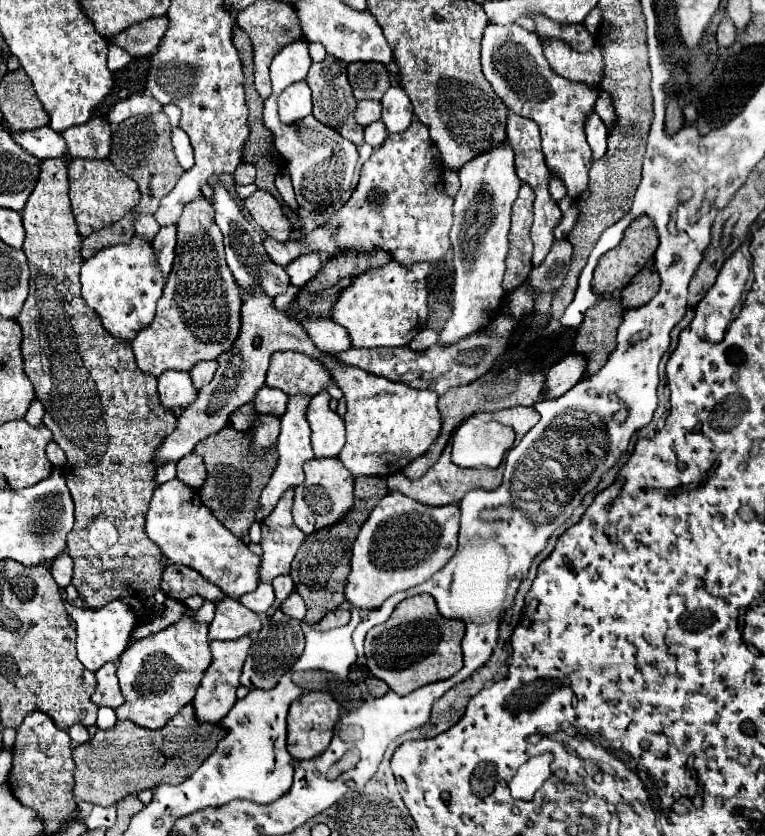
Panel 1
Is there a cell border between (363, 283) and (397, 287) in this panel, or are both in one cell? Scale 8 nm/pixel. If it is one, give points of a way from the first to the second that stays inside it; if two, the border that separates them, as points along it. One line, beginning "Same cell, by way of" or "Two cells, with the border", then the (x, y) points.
Same cell, by way of (380, 287)

